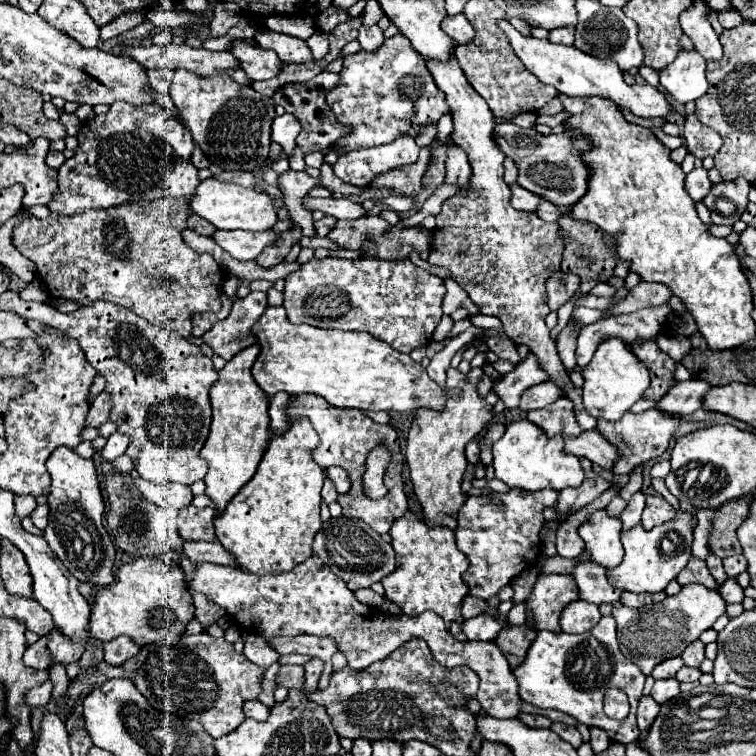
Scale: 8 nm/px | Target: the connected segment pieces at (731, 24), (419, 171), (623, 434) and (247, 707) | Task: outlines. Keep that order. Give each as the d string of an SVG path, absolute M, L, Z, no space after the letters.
M719 12L719 24L723 26L723 28L735 28L735 26L739 26L743 22L743 18L741 18L741 14L739 12Z
M425 146L421 148L417 162L375 176L369 188L377 188L377 190L389 188L403 196L415 196L421 192L421 180L429 168L429 162L431 162L431 146Z
M651 408L651 410L645 410L645 412L641 412L641 414L631 414L631 412L627 412L619 422L599 420L599 422L597 422L597 430L619 450L619 458L615 460L613 472L615 472L615 474L629 474L631 468L635 468L637 464L661 456L661 454L667 450L671 438L675 436L675 430L677 430L681 424L683 424L683 418L681 418L681 416L663 414L661 410Z
M249 700L249 702L245 702L243 704L243 712L245 712L245 716L247 718L253 718L253 720L267 720L269 718L269 714L271 714L271 710L265 706L265 704L261 704L259 700Z

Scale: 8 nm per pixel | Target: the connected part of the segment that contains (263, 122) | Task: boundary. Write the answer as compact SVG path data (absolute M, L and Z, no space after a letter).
M177 70L169 90L183 124L193 134L195 144L203 150L209 162L223 170L257 172L271 146L271 124L275 118L273 98L255 92L251 86L237 84L231 76L195 76L187 70Z

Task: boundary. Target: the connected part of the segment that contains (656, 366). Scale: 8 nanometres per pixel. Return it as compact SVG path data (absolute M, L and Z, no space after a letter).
M635 342L631 350L649 368L651 386L645 390L643 398L651 402L659 402L667 394L667 390L671 390L671 386L677 382L675 360L663 354L655 342Z

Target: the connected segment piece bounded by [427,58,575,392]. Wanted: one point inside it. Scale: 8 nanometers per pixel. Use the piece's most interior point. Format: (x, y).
(501, 257)

